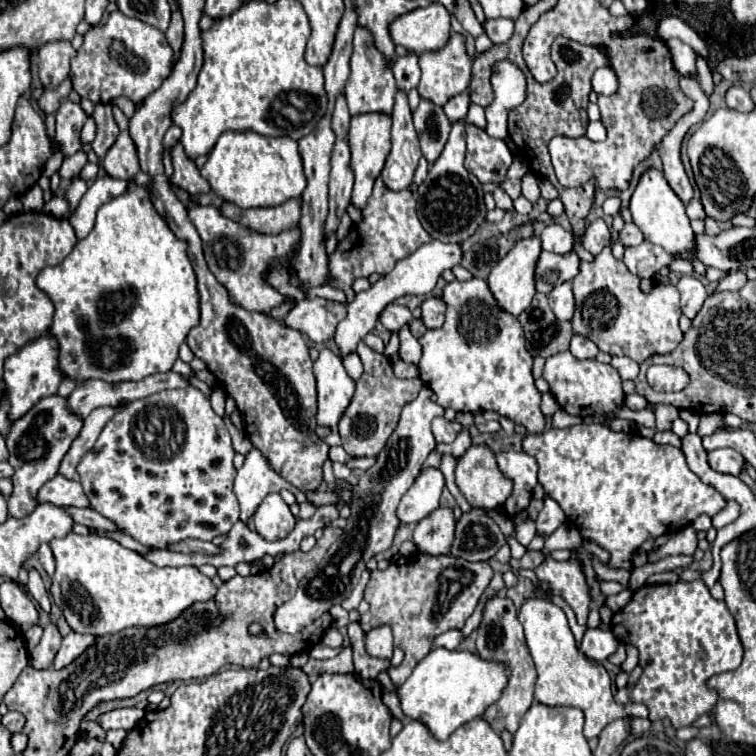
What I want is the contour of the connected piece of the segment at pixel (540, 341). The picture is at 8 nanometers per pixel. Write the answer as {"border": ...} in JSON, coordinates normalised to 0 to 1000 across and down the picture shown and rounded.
{"border":[[[710,388],[702,403],[687,417],[687,427],[694,438],[697,464],[705,472],[729,472],[753,462],[753,451],[758,446],[755,427],[734,422],[724,401],[724,390]]]}

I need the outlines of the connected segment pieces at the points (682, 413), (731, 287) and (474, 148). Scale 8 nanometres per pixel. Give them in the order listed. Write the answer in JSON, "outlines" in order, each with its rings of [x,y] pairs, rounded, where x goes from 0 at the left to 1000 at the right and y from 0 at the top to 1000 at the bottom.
{"outlines":[[[[913,541],[898,542],[898,550],[910,561],[913,573],[921,573],[926,558],[926,549],[917,546]]],[[[972,358],[972,366],[959,364],[959,366],[951,372],[948,385],[978,385],[985,374],[988,374],[988,364],[985,364],[983,358]]],[[[623,163],[615,165],[618,176],[618,205],[615,221],[623,226],[636,242],[665,242],[668,229],[679,216],[679,205],[671,197],[668,187],[652,184],[642,171],[628,168]]]]}

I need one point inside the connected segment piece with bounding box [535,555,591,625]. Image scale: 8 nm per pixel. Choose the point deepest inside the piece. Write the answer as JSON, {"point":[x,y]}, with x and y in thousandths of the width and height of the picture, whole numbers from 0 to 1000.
{"point":[747,765]}

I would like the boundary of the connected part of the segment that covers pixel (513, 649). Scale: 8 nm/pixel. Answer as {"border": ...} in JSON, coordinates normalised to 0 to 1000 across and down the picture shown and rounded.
{"border":[[[649,790],[644,795],[642,808],[639,808],[639,819],[636,819],[636,827],[634,827],[634,835],[631,835],[631,861],[634,861],[636,872],[671,877],[671,882],[676,888],[676,893],[671,898],[671,909],[665,911],[665,919],[649,935],[644,935],[644,940],[639,943],[639,951],[657,970],[663,970],[665,964],[671,964],[673,970],[681,970],[687,964],[687,954],[689,954],[692,943],[705,933],[705,911],[708,911],[710,888],[708,888],[705,872],[697,861],[692,829],[684,819],[684,808],[681,808],[676,792]]]}

